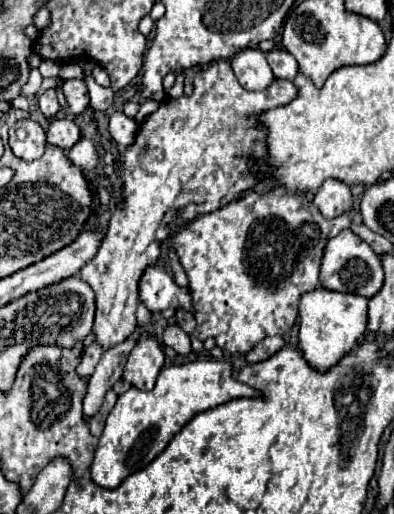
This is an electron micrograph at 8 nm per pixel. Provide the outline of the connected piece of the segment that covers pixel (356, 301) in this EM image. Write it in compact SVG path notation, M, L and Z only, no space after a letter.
M315 287L299 299L299 349L317 371L331 369L359 341L367 325L367 299L353 293Z

